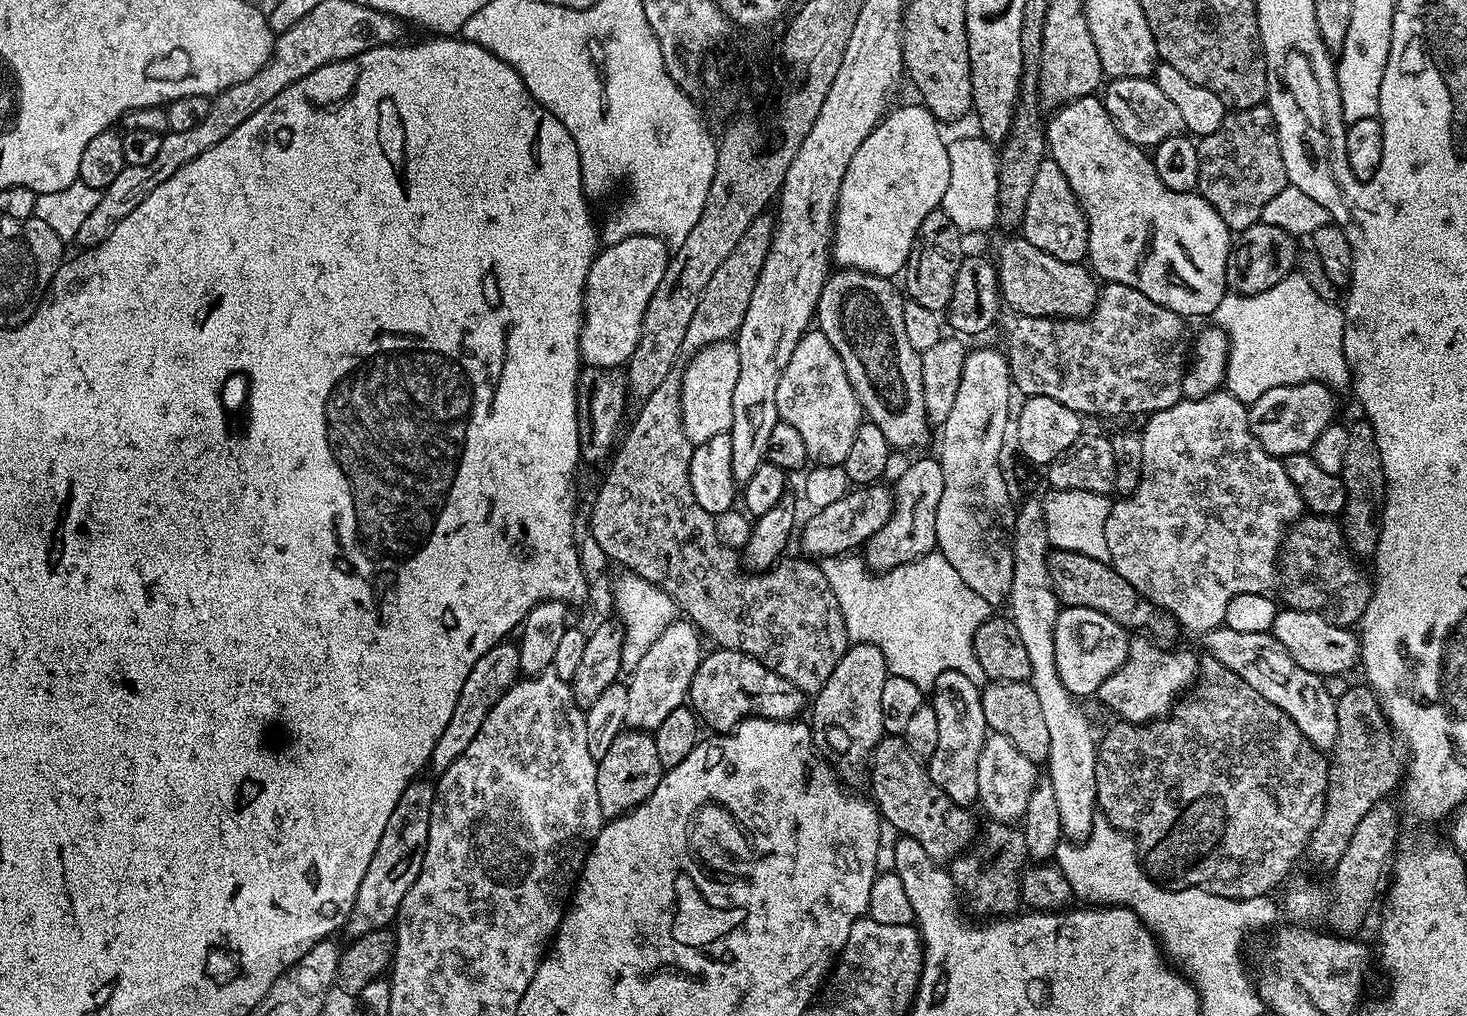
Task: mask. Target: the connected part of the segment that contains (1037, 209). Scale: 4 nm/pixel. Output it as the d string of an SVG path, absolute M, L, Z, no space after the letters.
M1045 158L1038 167L1030 196L1026 201L1026 210L1022 225L1022 235L1030 242L1030 246L1038 246L1046 254L1071 264L1081 263L1088 254L1088 223L1084 212L1076 201L1074 190L1070 190L1070 182L1066 182L1066 174L1058 170L1058 166L1050 158Z

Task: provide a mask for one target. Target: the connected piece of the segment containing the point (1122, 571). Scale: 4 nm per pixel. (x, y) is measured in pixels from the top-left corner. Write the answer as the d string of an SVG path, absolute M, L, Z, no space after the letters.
M1227 390L1211 392L1197 400L1182 398L1174 406L1163 408L1161 412L1153 412L1147 417L1144 432L1139 433L1142 446L1142 466L1140 481L1133 492L1117 499L1111 505L1106 518L1106 546L1110 546L1110 563L1116 573L1134 590L1138 590L1151 604L1165 608L1179 622L1181 629L1197 634L1209 632L1212 628L1221 627L1227 621L1226 606L1230 598L1238 594L1245 596L1258 596L1271 593L1272 583L1278 580L1278 557L1282 552L1282 545L1286 539L1286 526L1291 526L1305 515L1306 509L1294 482L1290 482L1290 474L1286 474L1284 461L1281 457L1272 456L1260 445L1258 438L1250 430L1248 421L1249 405L1234 398Z

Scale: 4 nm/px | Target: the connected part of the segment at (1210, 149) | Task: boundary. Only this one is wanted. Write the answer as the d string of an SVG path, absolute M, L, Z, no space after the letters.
M1267 103L1229 111L1214 134L1199 137L1196 149L1198 194L1218 210L1222 222L1226 222L1228 231L1233 234L1261 223L1266 204L1289 185L1276 125L1272 123L1272 112Z

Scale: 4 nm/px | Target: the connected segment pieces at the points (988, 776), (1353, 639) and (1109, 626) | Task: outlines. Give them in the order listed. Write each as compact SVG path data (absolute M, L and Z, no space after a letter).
M989 733L978 757L978 802L997 823L1019 821L1029 805L1029 796L1038 779L1038 768L1004 735Z
M1287 606L1281 607L1272 623L1271 634L1286 646L1286 650L1302 666L1323 678L1331 678L1339 672L1348 672L1357 667L1360 658L1360 642L1351 627L1337 624L1318 612L1307 612Z
M1061 607L1054 630L1058 674L1069 692L1071 688L1093 688L1099 693L1107 676L1127 665L1129 633L1114 618L1089 608Z

